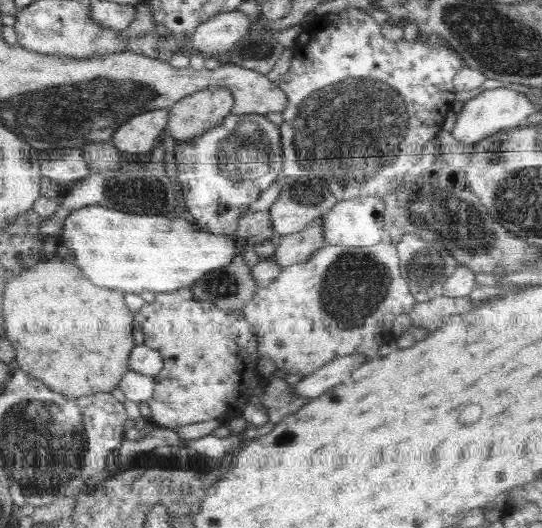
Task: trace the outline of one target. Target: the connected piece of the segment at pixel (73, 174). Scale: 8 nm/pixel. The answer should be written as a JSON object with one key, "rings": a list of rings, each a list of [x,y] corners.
{"rings":[[[67,149],[65,160],[40,160],[40,164],[42,176],[63,187],[69,187],[92,173],[85,164],[81,149]]]}

